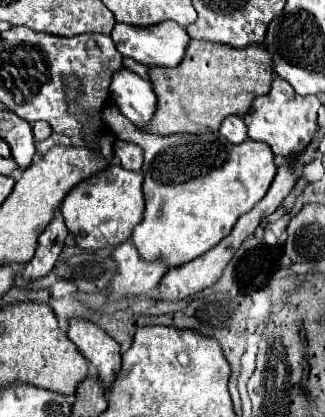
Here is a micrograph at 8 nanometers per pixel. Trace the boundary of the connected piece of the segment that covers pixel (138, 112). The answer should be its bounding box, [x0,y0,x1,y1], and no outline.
[109,68,157,130]

